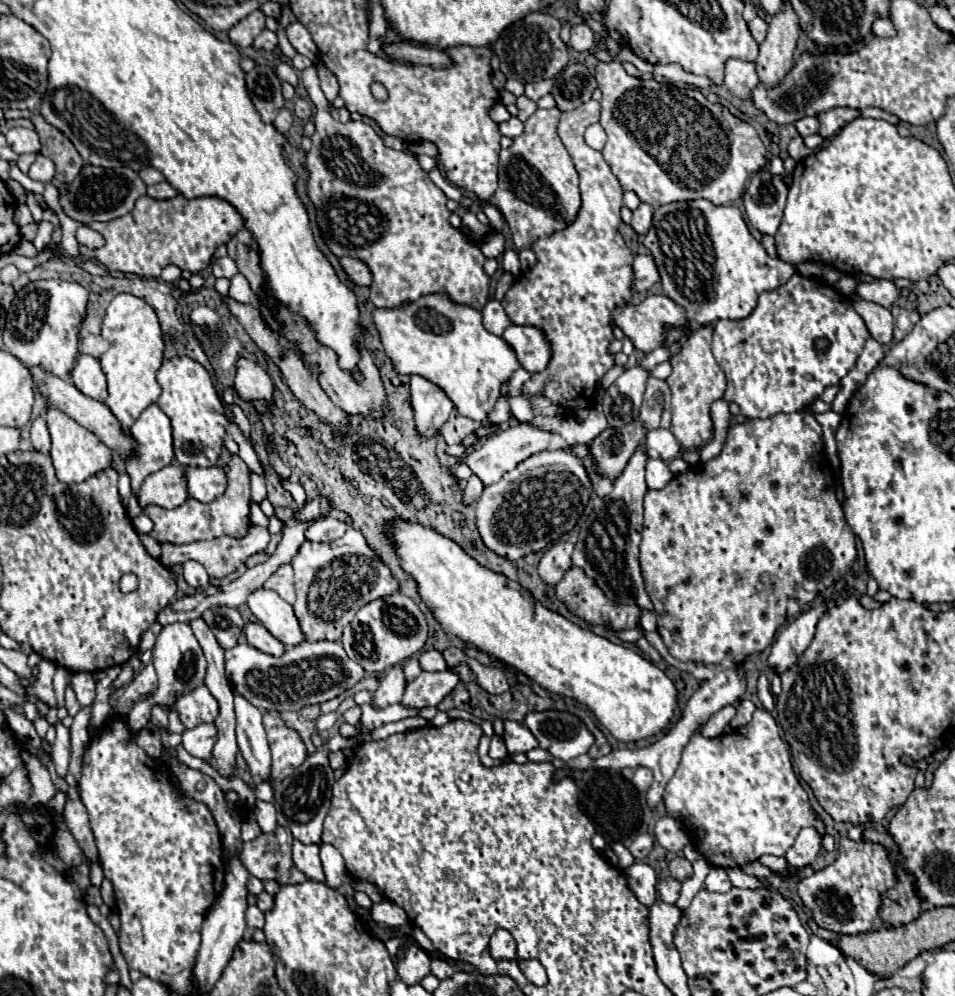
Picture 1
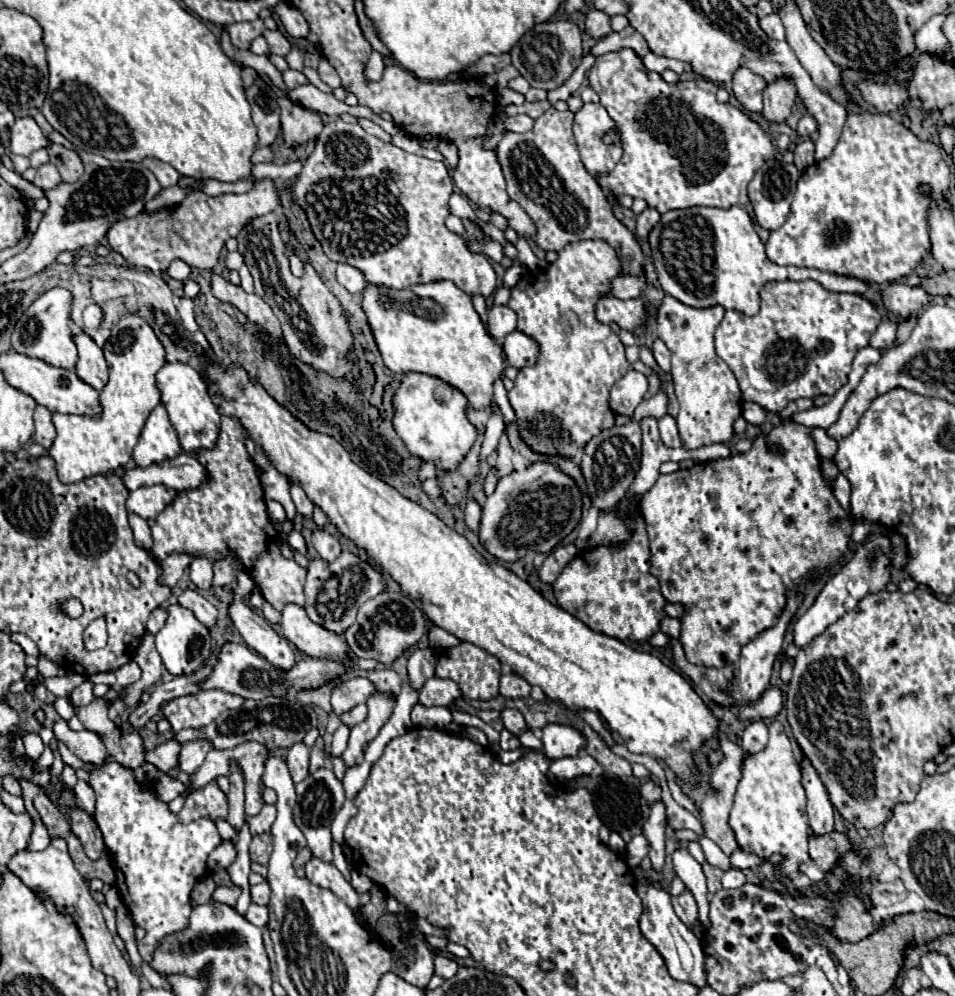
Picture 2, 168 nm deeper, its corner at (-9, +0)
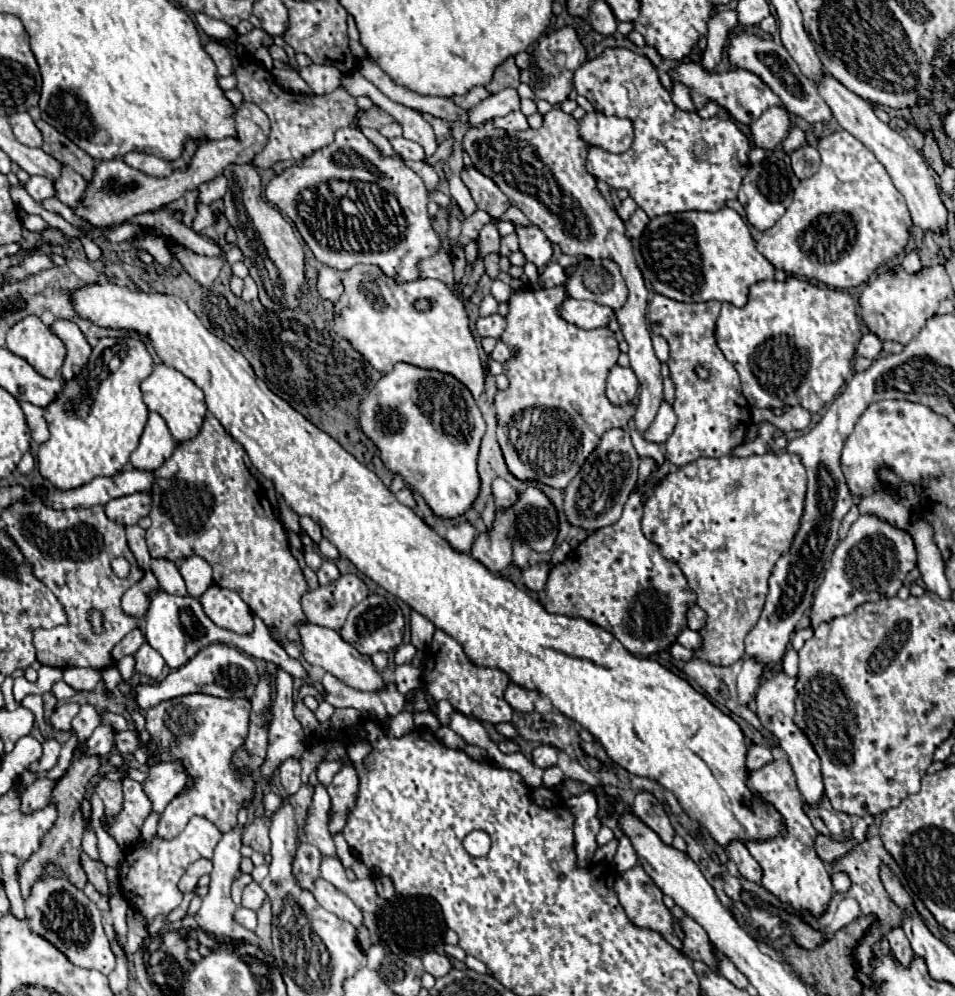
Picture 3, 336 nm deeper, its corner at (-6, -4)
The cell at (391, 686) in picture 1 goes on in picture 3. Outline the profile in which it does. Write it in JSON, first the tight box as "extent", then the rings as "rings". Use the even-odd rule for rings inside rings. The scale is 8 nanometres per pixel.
{"extent":[328,763,358,833],"rings":[[[354,763],[342,765],[342,769],[334,775],[332,783],[328,785],[328,793],[330,793],[332,809],[334,809],[334,817],[330,821],[330,833],[336,833],[336,831],[344,829],[344,825],[346,825],[346,813],[356,803],[358,771],[356,771]]]}

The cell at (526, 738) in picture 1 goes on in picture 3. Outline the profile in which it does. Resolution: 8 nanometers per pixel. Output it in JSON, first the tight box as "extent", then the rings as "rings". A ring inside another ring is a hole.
{"extent":[424,629,512,723],"rings":[[[436,629],[432,645],[424,657],[424,687],[426,691],[436,699],[446,699],[452,703],[452,707],[462,715],[472,715],[478,721],[488,723],[510,723],[512,721],[512,707],[504,701],[504,689],[510,683],[508,675],[500,669],[480,667],[474,665],[466,653],[462,651],[462,645],[448,637],[444,631]]]}

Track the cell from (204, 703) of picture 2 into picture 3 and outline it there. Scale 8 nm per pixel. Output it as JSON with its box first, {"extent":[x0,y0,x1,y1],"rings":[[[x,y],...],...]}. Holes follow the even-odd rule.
{"extent":[146,693,254,839],"rings":[[[204,693],[182,695],[176,699],[162,701],[148,709],[146,713],[146,729],[152,735],[152,749],[156,757],[148,759],[148,765],[156,765],[160,761],[182,759],[188,769],[188,781],[196,779],[190,791],[182,791],[168,803],[164,809],[158,835],[164,839],[176,837],[182,827],[190,821],[190,817],[200,815],[212,821],[222,833],[230,831],[236,825],[236,815],[240,805],[248,805],[254,793],[252,775],[244,775],[242,779],[230,769],[232,749],[242,745],[248,735],[248,717],[250,717],[250,701],[248,699],[220,699]]]}

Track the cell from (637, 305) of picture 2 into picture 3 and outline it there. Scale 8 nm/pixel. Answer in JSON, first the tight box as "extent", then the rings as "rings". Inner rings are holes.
{"extent":[562,299,614,329],"rings":[[[566,299],[562,303],[562,317],[576,327],[582,329],[598,329],[598,327],[608,327],[610,319],[614,319],[614,309],[602,307],[600,303],[594,301],[578,301],[578,299]]]}

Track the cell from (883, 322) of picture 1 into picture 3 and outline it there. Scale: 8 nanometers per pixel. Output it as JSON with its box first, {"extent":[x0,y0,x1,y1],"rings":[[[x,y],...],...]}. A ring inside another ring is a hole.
{"extent":[858,331,882,359],"rings":[[[866,331],[862,335],[862,341],[858,345],[858,355],[862,357],[868,357],[868,359],[876,359],[882,351],[882,341],[872,333],[872,331]]]}

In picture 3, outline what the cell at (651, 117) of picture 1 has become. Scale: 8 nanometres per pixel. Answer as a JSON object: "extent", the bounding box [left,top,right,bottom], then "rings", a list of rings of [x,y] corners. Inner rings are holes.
{"extent":[574,47,752,219],"rings":[[[622,47],[606,51],[608,53],[602,55],[614,59],[612,65],[602,65],[602,59],[592,59],[594,63],[588,61],[574,73],[574,89],[578,95],[584,95],[596,111],[628,117],[634,125],[634,143],[622,155],[590,149],[586,159],[590,175],[594,175],[596,181],[608,183],[612,189],[626,189],[650,219],[680,211],[718,211],[726,207],[730,199],[736,199],[740,183],[750,169],[748,157],[752,151],[750,139],[736,123],[720,115],[702,119],[696,111],[678,109],[646,57]],[[620,57],[624,61],[624,79],[620,79]],[[630,81],[636,91],[642,91],[638,99],[630,99],[628,95],[626,83]]]}

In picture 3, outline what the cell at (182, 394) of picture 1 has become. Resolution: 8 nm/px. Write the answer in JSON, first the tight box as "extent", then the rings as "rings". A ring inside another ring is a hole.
{"extent":[142,363,208,443],"rings":[[[164,363],[156,365],[152,375],[142,381],[142,393],[144,393],[146,407],[164,417],[172,437],[178,443],[190,441],[200,433],[204,417],[206,417],[206,411],[208,411],[206,403],[204,403],[204,393],[188,377],[184,377],[180,371],[168,367]]]}

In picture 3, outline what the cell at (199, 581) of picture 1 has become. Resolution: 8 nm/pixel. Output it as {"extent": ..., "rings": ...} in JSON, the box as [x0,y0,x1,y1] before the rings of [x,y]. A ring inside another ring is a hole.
{"extent":[180,555,212,597],"rings":[[[192,555],[192,557],[186,557],[182,563],[180,563],[180,573],[186,581],[186,587],[188,587],[188,593],[192,597],[200,597],[210,585],[212,585],[212,569],[210,565],[198,557],[198,555]]]}

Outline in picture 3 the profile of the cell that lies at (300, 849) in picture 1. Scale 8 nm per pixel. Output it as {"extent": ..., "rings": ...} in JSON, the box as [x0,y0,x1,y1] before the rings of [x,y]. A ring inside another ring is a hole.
{"extent":[312,877,362,927],"rings":[[[322,877],[314,881],[312,895],[324,909],[336,913],[340,919],[350,921],[354,927],[362,925],[362,911],[354,905],[354,901],[346,893],[338,891],[332,883],[326,883]]]}

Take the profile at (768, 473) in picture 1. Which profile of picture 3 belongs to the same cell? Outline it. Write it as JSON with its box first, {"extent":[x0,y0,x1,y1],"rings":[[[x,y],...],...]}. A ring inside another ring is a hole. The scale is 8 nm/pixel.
{"extent":[642,453,806,667],"rings":[[[766,453],[766,455],[750,455],[750,457],[722,457],[722,459],[696,459],[694,463],[688,463],[686,467],[680,467],[676,473],[668,473],[652,491],[652,495],[646,499],[644,503],[644,517],[642,517],[642,533],[660,547],[662,555],[668,561],[674,561],[680,571],[684,573],[688,587],[696,593],[696,605],[702,607],[706,611],[706,625],[698,631],[702,637],[702,645],[698,649],[694,649],[694,657],[702,659],[710,665],[718,665],[718,667],[728,667],[736,661],[740,661],[744,657],[744,639],[750,633],[750,629],[754,627],[754,623],[758,623],[758,615],[762,613],[764,601],[766,601],[766,591],[768,591],[768,577],[776,565],[776,561],[790,549],[790,543],[794,541],[794,535],[798,533],[800,527],[800,519],[802,519],[802,511],[804,511],[804,499],[806,499],[806,469],[802,467],[802,459],[798,459],[798,455],[790,455],[790,453],[782,453],[782,455],[774,455],[774,453]]]}

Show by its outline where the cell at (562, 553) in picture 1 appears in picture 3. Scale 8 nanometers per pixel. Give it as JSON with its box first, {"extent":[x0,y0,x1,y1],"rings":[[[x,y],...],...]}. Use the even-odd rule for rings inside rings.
{"extent":[522,563,552,591],"rings":[[[536,563],[536,565],[522,571],[522,583],[530,591],[542,591],[546,587],[550,569],[552,569],[552,563]]]}

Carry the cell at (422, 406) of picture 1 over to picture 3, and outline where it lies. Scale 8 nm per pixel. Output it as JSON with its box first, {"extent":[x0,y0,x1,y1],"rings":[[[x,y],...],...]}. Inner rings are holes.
{"extent":[360,363,486,517],"rings":[[[396,363],[394,369],[386,373],[360,403],[360,425],[364,433],[376,443],[382,463],[392,473],[402,475],[412,489],[422,493],[422,497],[436,515],[456,517],[474,503],[480,489],[476,457],[480,439],[486,431],[486,423],[470,391],[458,379],[440,371],[420,369],[408,363]]]}

